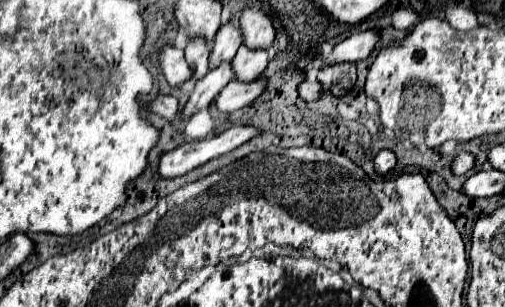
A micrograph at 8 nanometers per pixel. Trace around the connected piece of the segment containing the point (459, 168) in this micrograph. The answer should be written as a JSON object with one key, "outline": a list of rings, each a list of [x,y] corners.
{"outline":[[[462,151],[462,153],[456,155],[456,159],[454,159],[454,163],[452,163],[452,173],[454,173],[454,175],[464,175],[464,173],[468,173],[474,165],[476,165],[476,157],[474,157],[472,153]]]}

